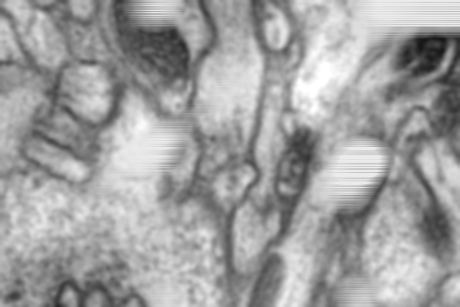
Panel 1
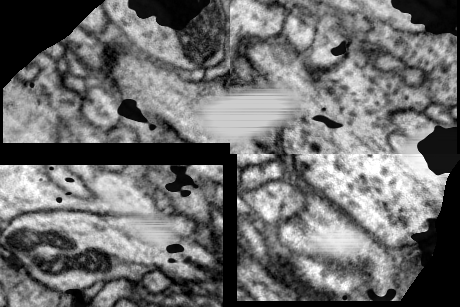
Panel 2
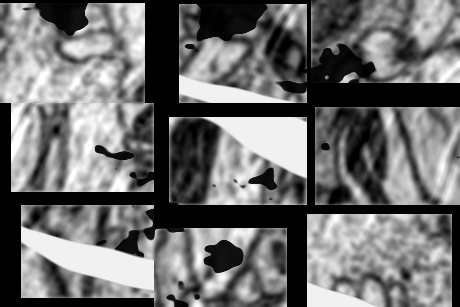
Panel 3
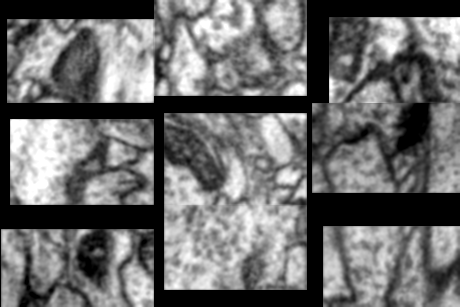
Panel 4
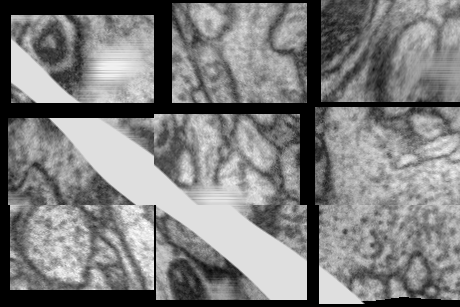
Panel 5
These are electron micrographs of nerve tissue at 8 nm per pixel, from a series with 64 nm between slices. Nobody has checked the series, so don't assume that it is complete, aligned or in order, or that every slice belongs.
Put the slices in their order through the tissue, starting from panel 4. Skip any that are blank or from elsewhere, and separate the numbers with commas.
4, 5, 1, 3, 2

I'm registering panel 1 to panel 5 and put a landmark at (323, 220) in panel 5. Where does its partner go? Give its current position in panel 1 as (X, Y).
(178, 246)

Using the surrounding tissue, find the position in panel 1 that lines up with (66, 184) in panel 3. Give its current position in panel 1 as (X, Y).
(255, 111)

